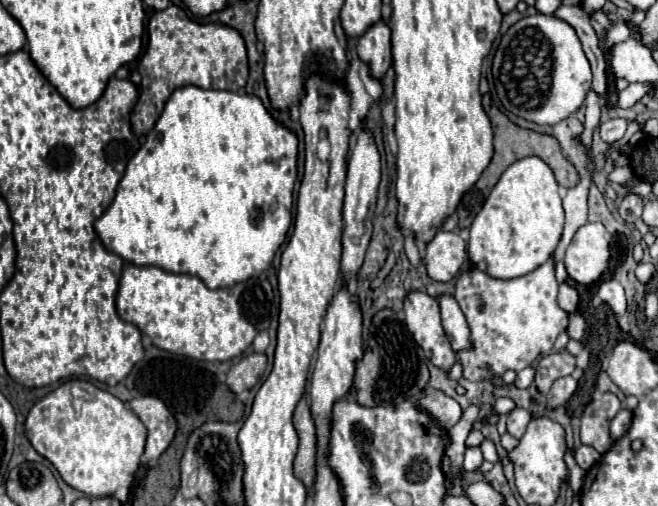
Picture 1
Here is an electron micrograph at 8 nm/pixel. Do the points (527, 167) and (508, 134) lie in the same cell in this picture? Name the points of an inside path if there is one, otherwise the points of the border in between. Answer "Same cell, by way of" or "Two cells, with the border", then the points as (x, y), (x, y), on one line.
Two cells, with the border (492, 190), (500, 176), (505, 172), (505, 169), (508, 169), (508, 166), (511, 166), (516, 160), (530, 156), (537, 156), (548, 164), (561, 189)

